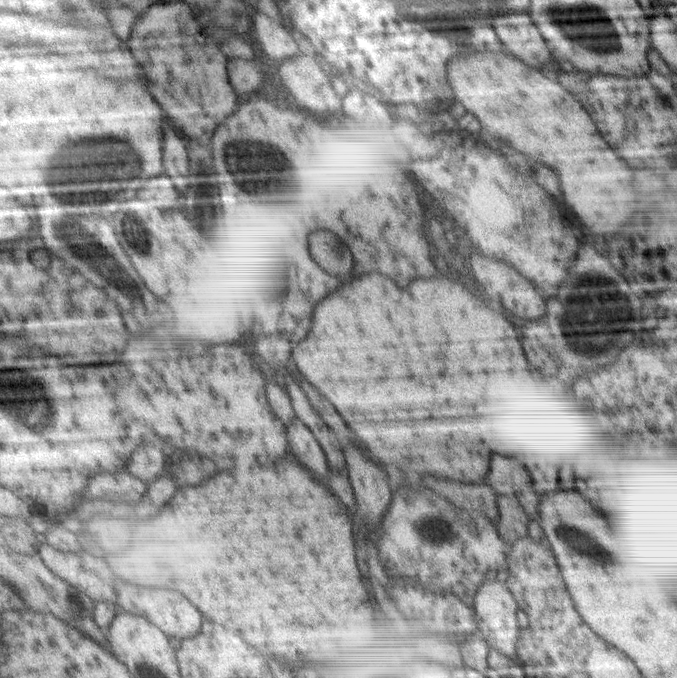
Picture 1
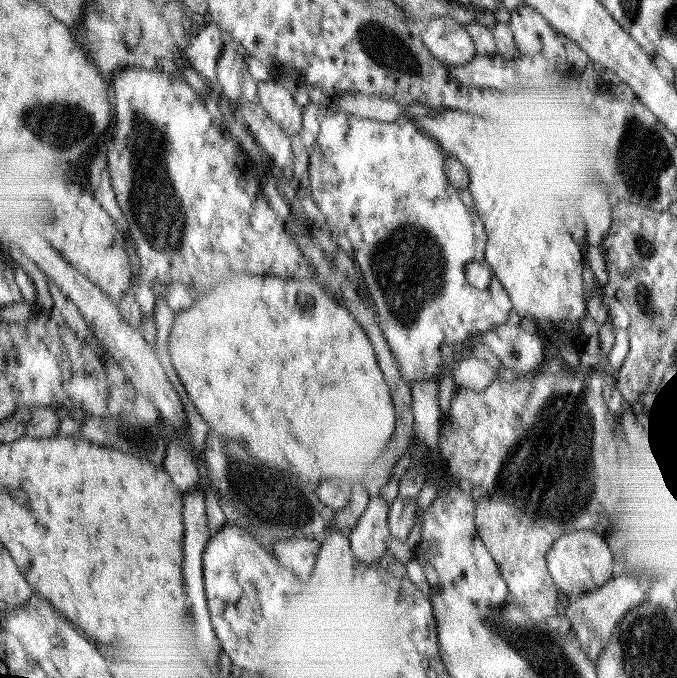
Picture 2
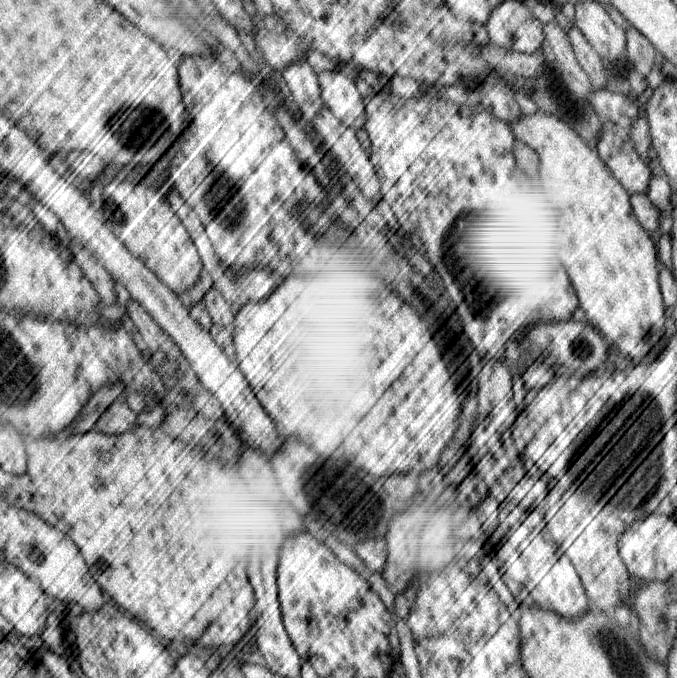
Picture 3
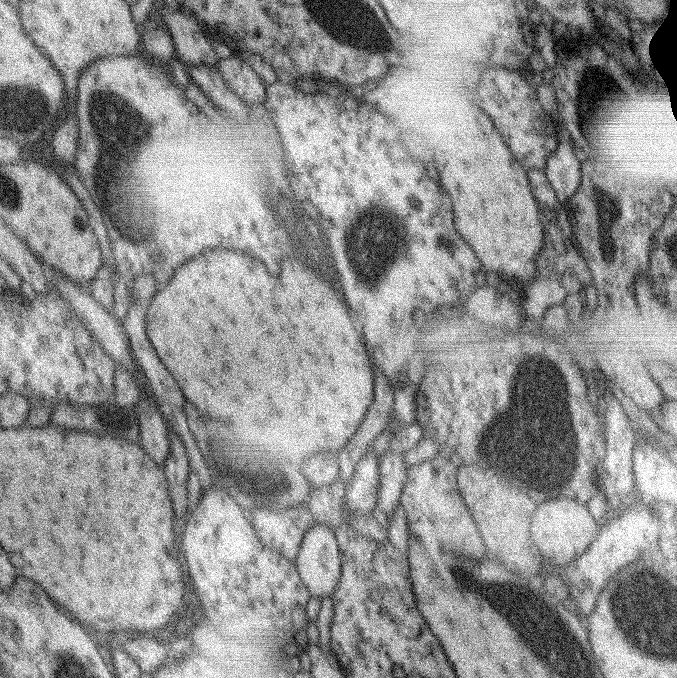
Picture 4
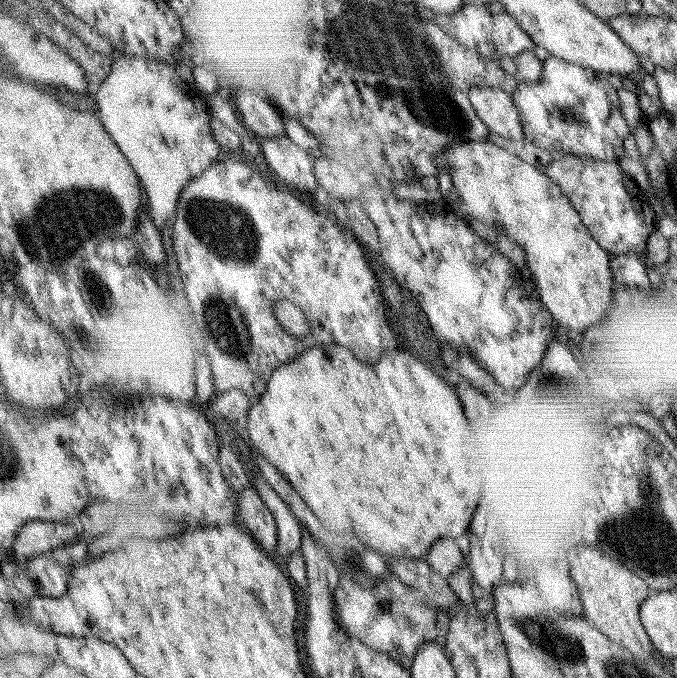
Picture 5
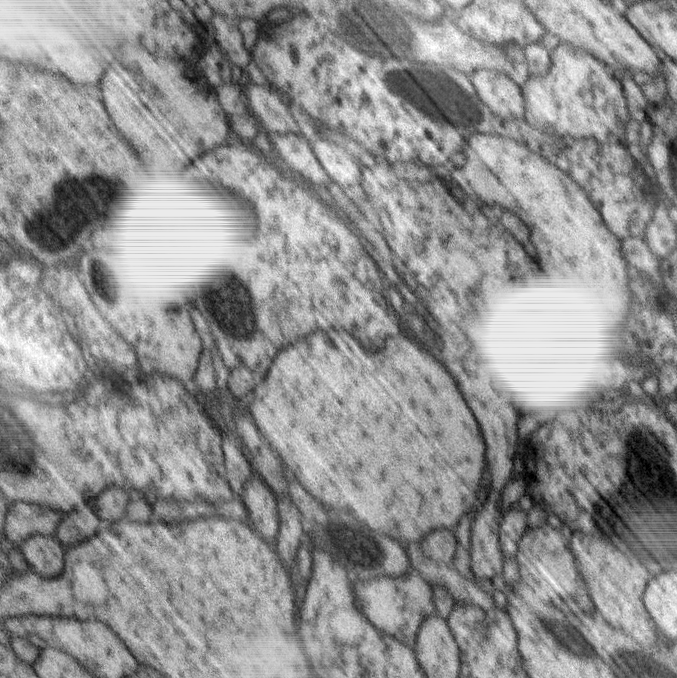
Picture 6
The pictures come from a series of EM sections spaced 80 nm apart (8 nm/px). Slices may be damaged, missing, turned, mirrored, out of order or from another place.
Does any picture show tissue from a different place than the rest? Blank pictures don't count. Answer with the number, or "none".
none

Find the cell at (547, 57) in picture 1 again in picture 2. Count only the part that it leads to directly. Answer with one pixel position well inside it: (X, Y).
(450, 42)

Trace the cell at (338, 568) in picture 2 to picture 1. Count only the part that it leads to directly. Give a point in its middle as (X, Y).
(495, 608)

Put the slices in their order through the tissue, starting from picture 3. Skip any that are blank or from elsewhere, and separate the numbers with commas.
3, 2, 4, 6, 5, 1

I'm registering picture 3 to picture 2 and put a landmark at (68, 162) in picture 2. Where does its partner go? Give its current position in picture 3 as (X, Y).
(135, 162)

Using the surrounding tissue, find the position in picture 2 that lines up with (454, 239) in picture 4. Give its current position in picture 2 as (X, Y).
(486, 274)

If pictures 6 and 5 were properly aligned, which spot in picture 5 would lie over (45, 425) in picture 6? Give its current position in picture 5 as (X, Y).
(37, 437)

